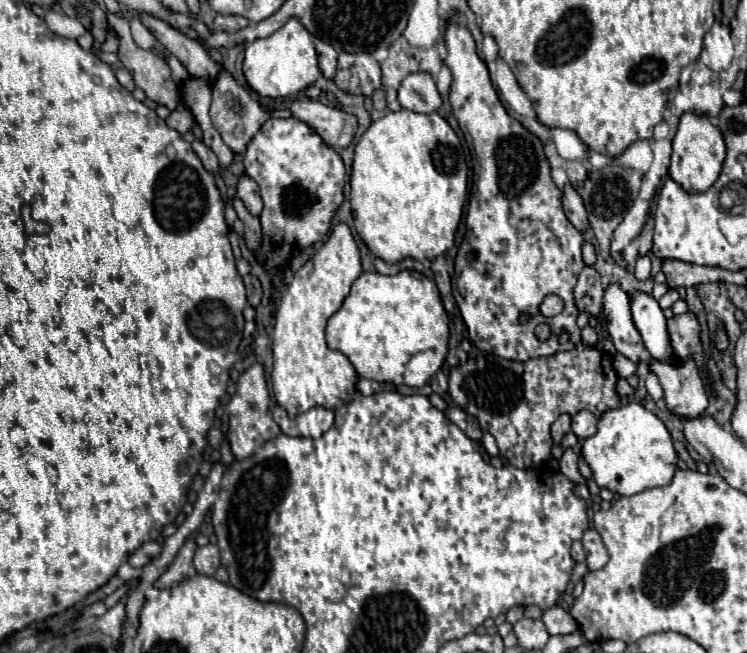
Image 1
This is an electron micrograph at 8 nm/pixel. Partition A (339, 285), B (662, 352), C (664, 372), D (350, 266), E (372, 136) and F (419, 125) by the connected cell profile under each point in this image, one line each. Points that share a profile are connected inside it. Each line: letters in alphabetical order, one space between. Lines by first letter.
A D
B
C
E F

